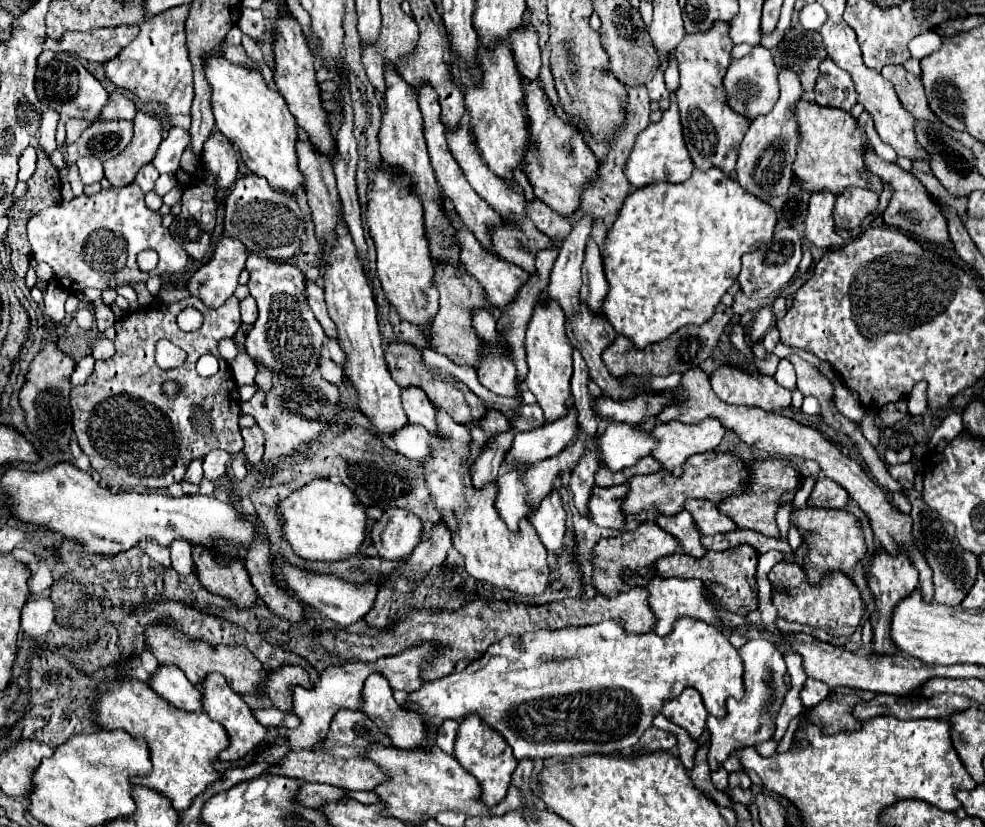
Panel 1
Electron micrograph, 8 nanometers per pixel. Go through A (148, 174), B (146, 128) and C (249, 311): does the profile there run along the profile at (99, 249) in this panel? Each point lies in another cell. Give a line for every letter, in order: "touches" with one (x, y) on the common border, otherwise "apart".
A: touches (139, 188)
B: touches (123, 186)
C: apart

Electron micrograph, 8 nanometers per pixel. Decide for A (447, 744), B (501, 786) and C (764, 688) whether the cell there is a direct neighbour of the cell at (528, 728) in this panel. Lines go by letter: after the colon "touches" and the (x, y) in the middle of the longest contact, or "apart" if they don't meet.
A: touches (447, 720)
B: touches (495, 731)
C: touches (733, 696)

